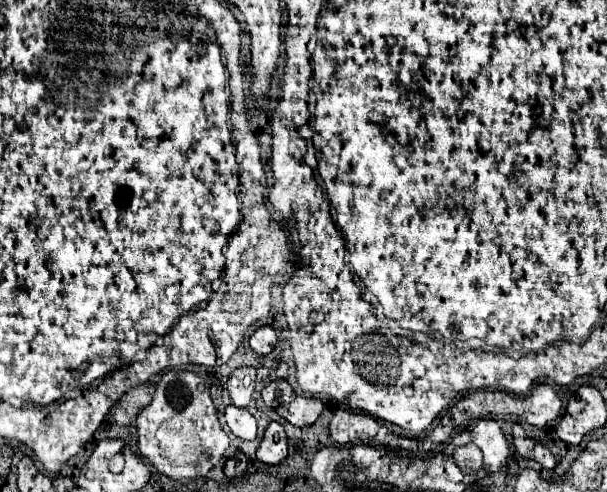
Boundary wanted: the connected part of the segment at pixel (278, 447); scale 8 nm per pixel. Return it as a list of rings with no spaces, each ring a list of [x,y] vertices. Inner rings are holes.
[[[272,422],[264,436],[262,442],[256,450],[256,458],[264,464],[280,464],[288,456],[288,444],[286,444],[286,432],[278,422]],[[274,434],[278,434],[278,442],[274,442]]]

